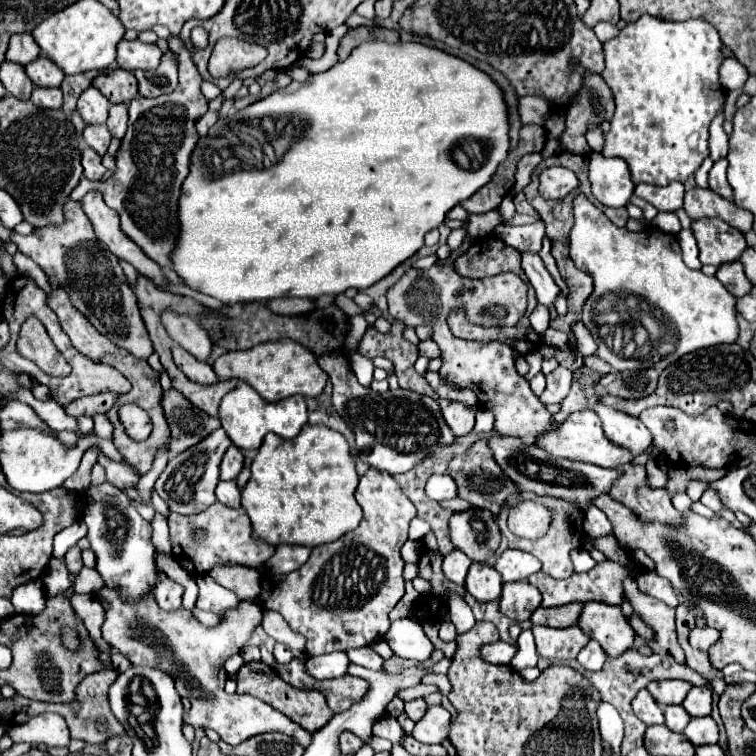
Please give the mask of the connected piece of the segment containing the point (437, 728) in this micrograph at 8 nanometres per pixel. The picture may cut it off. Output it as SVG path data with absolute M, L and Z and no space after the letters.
M430 707L426 715L416 723L412 737L420 743L442 743L450 731L450 713L442 707Z

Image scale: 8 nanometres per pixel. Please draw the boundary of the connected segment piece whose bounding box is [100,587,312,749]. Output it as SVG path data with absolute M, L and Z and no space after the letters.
M106 587L100 591L100 597L104 597L110 603L110 609L106 611L106 619L102 625L104 641L122 655L126 655L132 661L132 665L150 665L170 673L176 681L180 697L186 697L192 703L192 709L184 715L184 721L190 723L194 729L210 727L220 735L222 741L230 745L238 745L248 737L260 733L278 731L292 735L304 749L308 747L308 743L312 741L310 733L304 731L304 727L292 723L284 713L276 711L274 707L266 705L264 701L252 695L228 695L224 691L224 661L230 655L240 653L254 627L262 621L262 611L256 601L240 601L238 607L226 611L220 617L216 627L208 627L186 609L160 609L152 591L144 597L142 603L134 607L124 603L116 591Z

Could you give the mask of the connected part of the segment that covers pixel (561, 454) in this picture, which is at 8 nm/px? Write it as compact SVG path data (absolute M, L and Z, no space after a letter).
M586 409L586 411L576 411L572 415L568 415L568 419L564 423L560 423L556 429L544 433L544 435L538 435L534 441L532 441L536 447L548 451L548 455L556 455L556 459L572 459L572 461L582 461L582 463L592 463L592 465L598 465L598 467L620 467L624 463L630 463L632 455L628 449L622 449L614 443L610 443L606 437L604 437L604 431L602 431L602 423L600 423L600 417Z

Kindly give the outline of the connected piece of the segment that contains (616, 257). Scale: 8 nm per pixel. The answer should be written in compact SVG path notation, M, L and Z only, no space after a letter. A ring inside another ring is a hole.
M576 195L574 199L574 227L570 231L570 259L574 261L574 265L586 273L590 273L590 277L594 279L594 291L592 295L586 299L584 307L582 307L582 323L586 323L588 331L592 333L598 349L596 349L596 357L606 361L614 371L624 371L624 369L656 369L656 371L662 371L664 367L668 367L670 363L674 363L676 359L680 359L682 355L690 353L690 351L696 351L700 347L710 347L710 345L718 345L718 343L734 343L736 337L738 337L738 323L736 323L736 299L724 289L724 285L716 279L716 277L706 277L702 271L694 271L690 269L684 261L682 261L682 249L680 249L680 243L674 235L670 233L664 233L656 227L648 227L644 231L638 231L638 233L632 233L628 231L626 227L616 227L598 207L594 207L584 195ZM654 321L658 321L660 329L664 329L666 333L662 335L650 335L650 327L658 327L654 325Z

